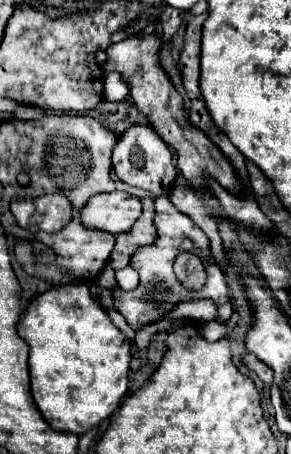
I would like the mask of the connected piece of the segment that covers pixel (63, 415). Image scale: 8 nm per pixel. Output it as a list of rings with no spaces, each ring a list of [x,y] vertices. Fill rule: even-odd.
[[[88,284],[52,286],[32,298],[18,322],[18,334],[30,346],[32,398],[54,430],[82,436],[98,428],[120,408],[122,396],[128,390],[132,342],[92,298]]]

